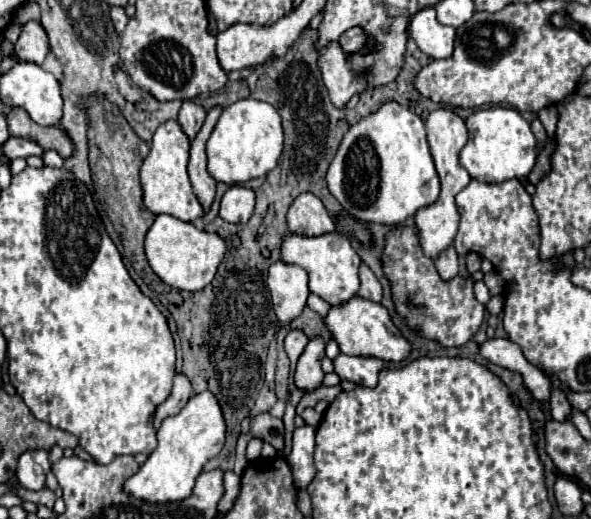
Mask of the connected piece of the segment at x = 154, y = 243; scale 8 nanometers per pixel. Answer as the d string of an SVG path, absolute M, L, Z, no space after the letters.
M158 215L154 225L148 229L148 235L146 235L146 257L148 257L148 263L150 263L152 271L166 285L182 289L182 291L200 291L214 279L214 275L218 271L218 265L224 261L226 243L224 243L224 239L218 233L208 233L204 229L198 231L192 223L178 221L176 217L170 217L170 215Z

